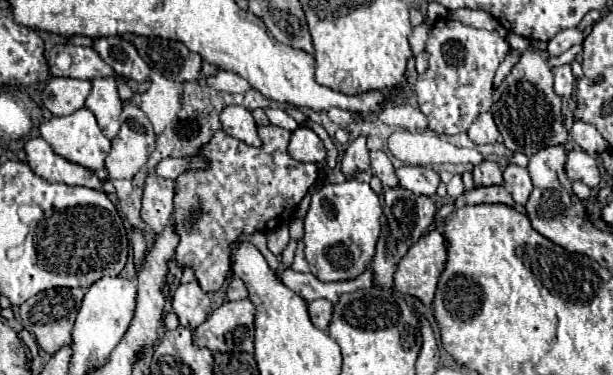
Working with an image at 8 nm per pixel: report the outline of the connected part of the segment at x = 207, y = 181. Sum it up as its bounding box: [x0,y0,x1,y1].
[172,123,318,293]

